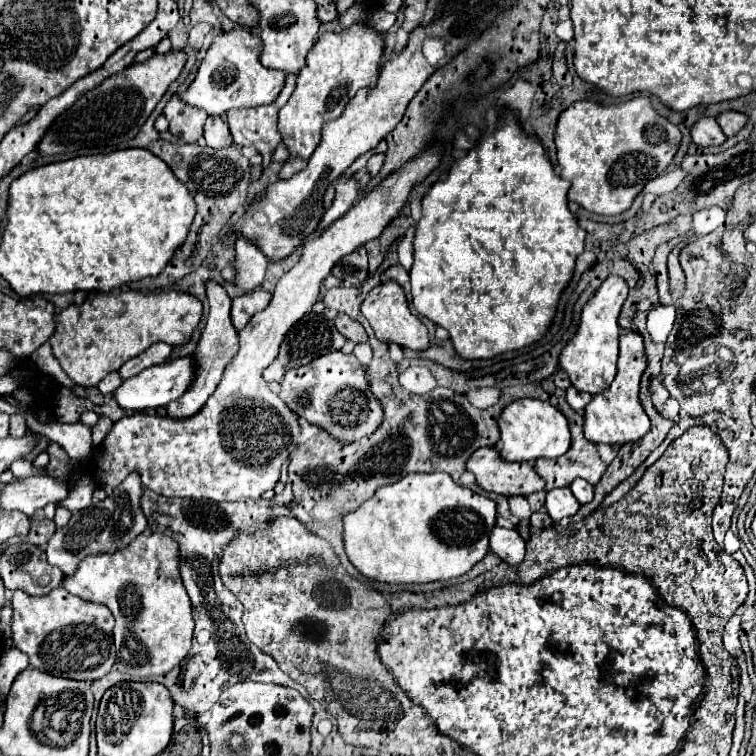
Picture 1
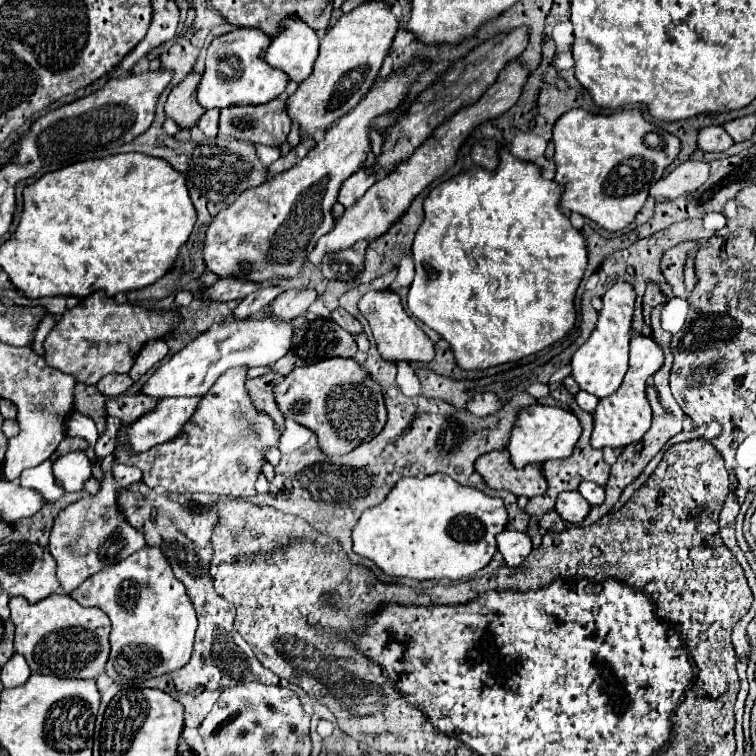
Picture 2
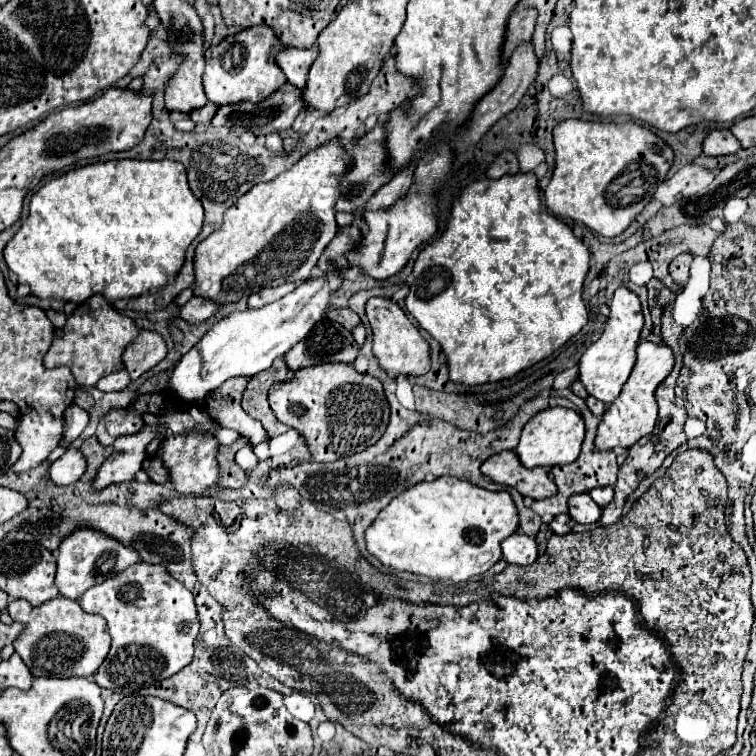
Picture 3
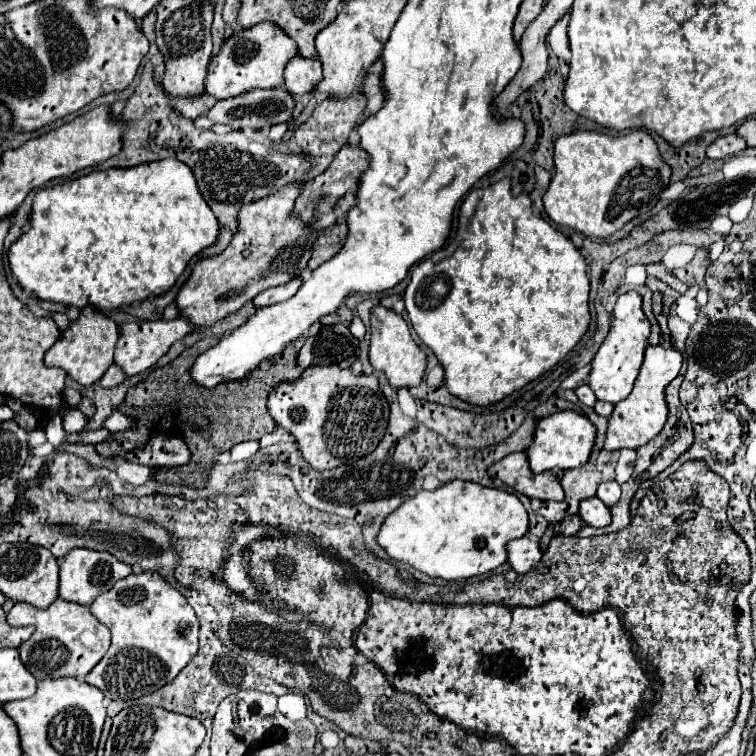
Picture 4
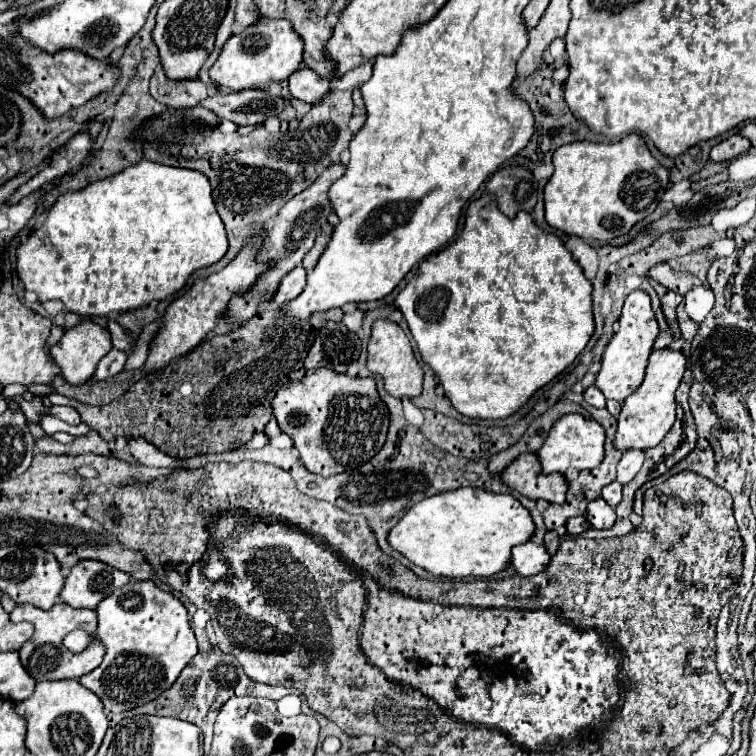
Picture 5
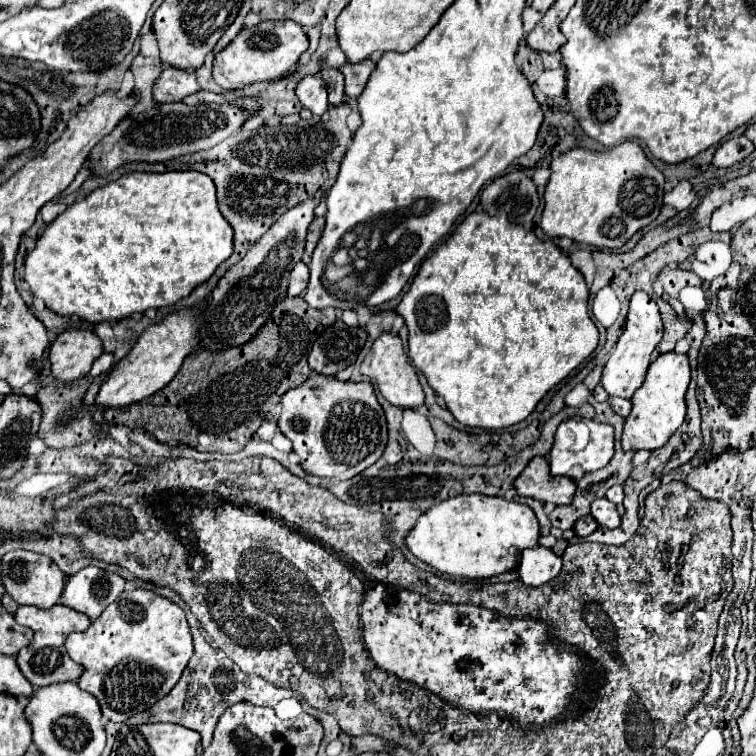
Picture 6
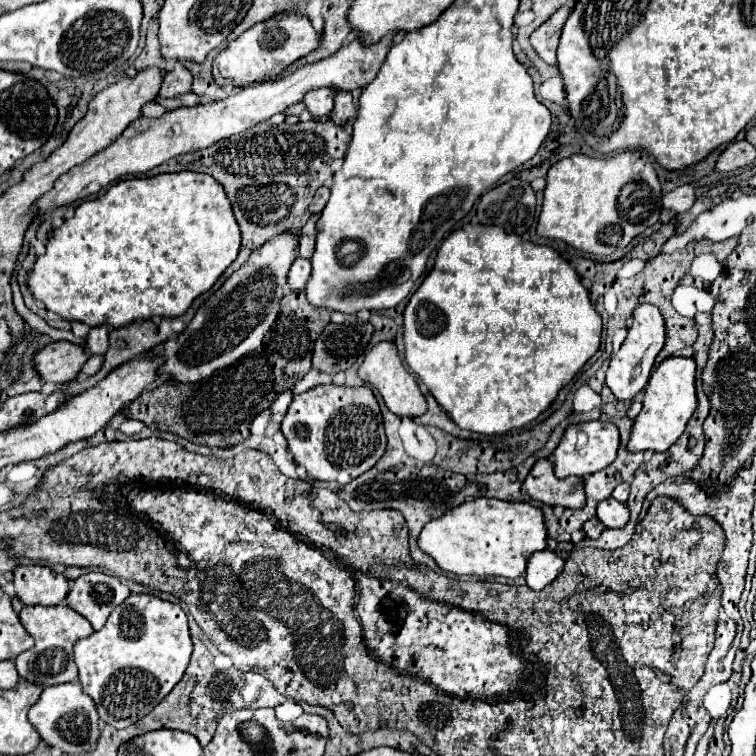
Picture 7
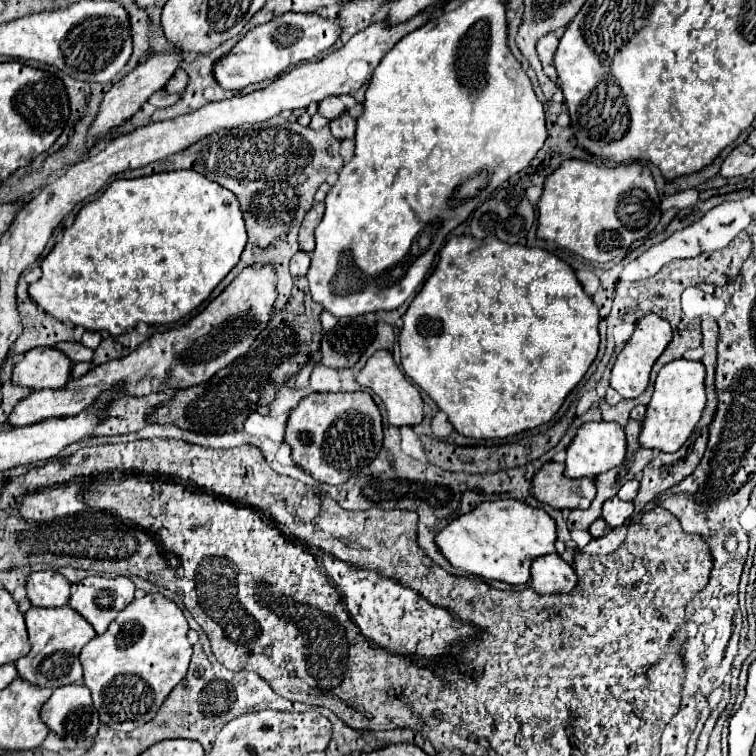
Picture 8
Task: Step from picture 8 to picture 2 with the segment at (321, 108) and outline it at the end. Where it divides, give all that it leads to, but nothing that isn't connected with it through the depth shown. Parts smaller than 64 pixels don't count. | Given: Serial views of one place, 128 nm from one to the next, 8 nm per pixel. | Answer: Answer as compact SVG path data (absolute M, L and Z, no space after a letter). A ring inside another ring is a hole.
M286 16L284 24L282 24L282 30L278 32L278 36L272 38L272 42L268 46L268 50L264 54L264 60L272 68L278 68L278 70L286 72L290 80L302 82L310 76L316 56L318 56L318 34L308 24L302 24L302 20L298 20L298 16Z

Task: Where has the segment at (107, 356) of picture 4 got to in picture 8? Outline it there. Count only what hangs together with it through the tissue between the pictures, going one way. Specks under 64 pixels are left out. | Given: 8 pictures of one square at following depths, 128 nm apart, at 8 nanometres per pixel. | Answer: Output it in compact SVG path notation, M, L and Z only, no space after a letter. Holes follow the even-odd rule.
M32 348L14 366L14 384L30 390L62 388L70 380L72 362L58 348Z

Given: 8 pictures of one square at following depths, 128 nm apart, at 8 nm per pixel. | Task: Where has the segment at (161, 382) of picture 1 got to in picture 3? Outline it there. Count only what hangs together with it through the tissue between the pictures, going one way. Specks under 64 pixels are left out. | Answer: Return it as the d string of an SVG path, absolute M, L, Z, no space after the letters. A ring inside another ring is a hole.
M312 278L286 294L282 300L266 304L258 310L232 312L218 320L196 346L192 346L174 366L170 374L170 390L176 398L186 402L204 402L222 382L232 376L254 376L272 366L278 356L284 356L296 346L312 326L324 316L330 300L330 286L326 278Z

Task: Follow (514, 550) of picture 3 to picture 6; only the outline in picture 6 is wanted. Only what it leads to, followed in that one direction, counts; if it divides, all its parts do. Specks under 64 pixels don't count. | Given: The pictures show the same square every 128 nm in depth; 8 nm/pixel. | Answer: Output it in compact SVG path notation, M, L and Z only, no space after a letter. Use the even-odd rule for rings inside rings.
M534 546L522 550L518 562L518 576L526 586L542 586L554 580L560 574L562 558L556 556L550 548Z

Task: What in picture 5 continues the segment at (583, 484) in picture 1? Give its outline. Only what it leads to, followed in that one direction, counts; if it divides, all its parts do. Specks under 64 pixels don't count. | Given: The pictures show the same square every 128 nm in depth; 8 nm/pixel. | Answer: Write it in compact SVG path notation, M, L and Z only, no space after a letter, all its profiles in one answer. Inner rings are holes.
M610 482L608 486L604 486L602 490L602 498L614 508L620 500L622 500L622 486L618 482Z

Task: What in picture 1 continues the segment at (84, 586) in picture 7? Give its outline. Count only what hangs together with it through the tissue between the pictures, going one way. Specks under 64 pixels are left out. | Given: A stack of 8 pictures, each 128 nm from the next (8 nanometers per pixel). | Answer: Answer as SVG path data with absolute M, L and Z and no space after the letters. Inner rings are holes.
M214 280L206 282L206 292L208 292L208 302L210 302L210 310L208 310L208 318L206 318L206 328L204 328L202 338L200 338L194 354L192 354L192 356L198 356L198 380L194 380L194 388L190 388L190 392L184 392L184 396L180 400L174 400L174 404L166 406L168 416L172 416L172 418L194 416L198 412L198 408L202 408L206 404L206 400L212 396L214 388L218 386L218 382L222 378L222 372L224 372L226 364L238 352L238 332L236 332L236 328L234 328L234 324L230 320L232 298ZM130 474L120 486L114 488L112 496L108 496L106 500L102 500L86 510L74 512L70 522L62 530L56 530L54 536L50 538L48 548L46 548L48 562L52 566L58 566L66 576L70 576L70 574L74 574L74 570L82 558L86 558L90 554L98 554L98 552L116 552L118 548L124 548L126 544L130 544L148 526L146 516L140 508L140 496L142 496L140 476Z

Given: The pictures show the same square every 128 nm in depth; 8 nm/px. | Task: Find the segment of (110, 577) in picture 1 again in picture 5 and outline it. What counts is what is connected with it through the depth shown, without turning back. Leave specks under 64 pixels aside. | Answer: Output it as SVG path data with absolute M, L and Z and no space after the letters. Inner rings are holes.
M152 580L124 584L100 600L96 612L96 636L106 646L106 656L94 672L80 678L80 684L98 694L108 712L124 712L158 698L198 654L198 642L186 606Z

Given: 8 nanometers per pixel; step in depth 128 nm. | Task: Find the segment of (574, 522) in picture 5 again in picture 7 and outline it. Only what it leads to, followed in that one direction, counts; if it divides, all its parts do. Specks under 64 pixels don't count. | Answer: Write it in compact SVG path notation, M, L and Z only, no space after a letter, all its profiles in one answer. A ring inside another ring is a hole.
M594 516L594 518L590 518L586 524L584 524L584 528L582 528L582 532L588 536L588 538L598 538L600 534L602 534L602 530L604 530L604 526L600 524L600 520Z

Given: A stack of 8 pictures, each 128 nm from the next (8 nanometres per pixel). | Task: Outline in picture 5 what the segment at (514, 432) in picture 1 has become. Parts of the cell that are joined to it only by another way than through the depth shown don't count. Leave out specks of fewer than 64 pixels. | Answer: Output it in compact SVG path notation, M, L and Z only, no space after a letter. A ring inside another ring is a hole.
M566 414L554 422L554 426L548 432L546 442L542 444L542 448L536 454L542 464L544 474L552 474L552 472L564 474L568 468L590 470L602 462L604 428L598 422L582 422L582 420L590 420L590 418L584 418L582 414Z

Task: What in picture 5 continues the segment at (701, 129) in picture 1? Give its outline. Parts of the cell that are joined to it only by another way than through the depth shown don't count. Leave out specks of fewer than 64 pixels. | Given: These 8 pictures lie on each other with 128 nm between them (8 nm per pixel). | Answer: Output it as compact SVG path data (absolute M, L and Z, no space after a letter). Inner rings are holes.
M734 134L734 136L722 140L720 144L716 144L710 150L710 158L714 162L730 162L730 160L734 160L736 156L740 156L740 154L744 154L748 150L750 150L750 140L746 140L740 134Z

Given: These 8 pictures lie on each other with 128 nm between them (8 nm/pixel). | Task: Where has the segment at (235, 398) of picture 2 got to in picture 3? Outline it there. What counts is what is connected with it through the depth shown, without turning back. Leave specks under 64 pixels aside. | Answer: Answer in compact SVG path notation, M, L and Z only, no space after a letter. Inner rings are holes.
M192 430L186 434L170 434L166 440L160 442L154 456L164 462L164 468L168 470L168 478L176 492L194 494L194 496L214 496L224 490L222 486L218 486L220 478L218 460L216 460L218 446L220 442L212 434L200 434Z

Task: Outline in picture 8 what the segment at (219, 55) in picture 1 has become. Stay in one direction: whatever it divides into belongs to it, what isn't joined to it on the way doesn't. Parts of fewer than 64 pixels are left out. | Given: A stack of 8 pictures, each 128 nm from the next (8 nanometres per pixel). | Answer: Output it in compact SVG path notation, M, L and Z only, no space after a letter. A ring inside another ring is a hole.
M282 14L266 24L252 28L226 56L222 56L214 66L214 76L218 84L226 90L242 90L248 84L274 80L284 74L290 66L298 62L312 60L326 52L340 36L340 26L336 18L322 18L314 14Z

